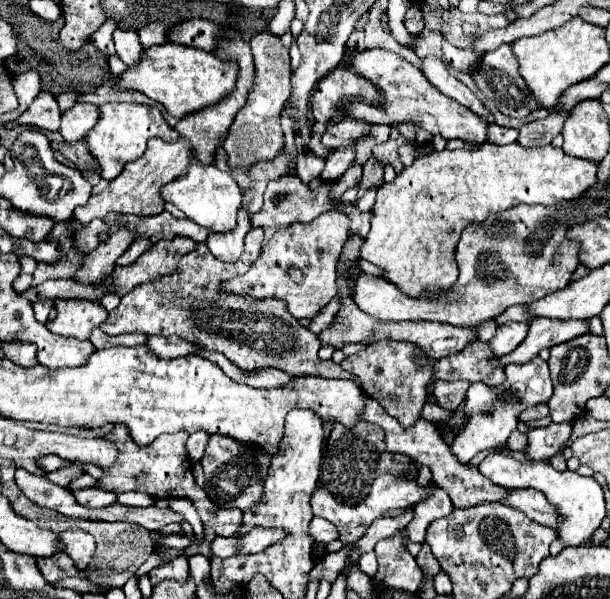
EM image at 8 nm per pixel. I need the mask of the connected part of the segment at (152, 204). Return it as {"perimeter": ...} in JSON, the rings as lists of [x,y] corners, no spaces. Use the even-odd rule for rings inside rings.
{"perimeter":[[[226,28],[226,32],[218,36],[218,48],[214,48],[212,54],[224,62],[230,62],[230,60],[238,62],[238,80],[236,80],[234,90],[226,96],[226,100],[220,100],[218,104],[210,104],[202,108],[200,112],[192,112],[180,118],[178,124],[174,126],[174,130],[180,134],[176,142],[166,142],[162,138],[150,138],[144,156],[134,162],[128,162],[116,180],[112,180],[102,192],[92,194],[88,204],[76,208],[72,214],[72,220],[86,226],[94,218],[106,218],[110,212],[134,214],[134,216],[156,216],[164,210],[164,200],[160,196],[160,188],[164,184],[186,176],[192,158],[200,160],[202,164],[214,162],[214,154],[218,146],[224,142],[228,128],[232,126],[236,114],[248,102],[248,94],[254,84],[254,58],[252,58],[250,44],[240,34],[234,34],[234,28]]]}

